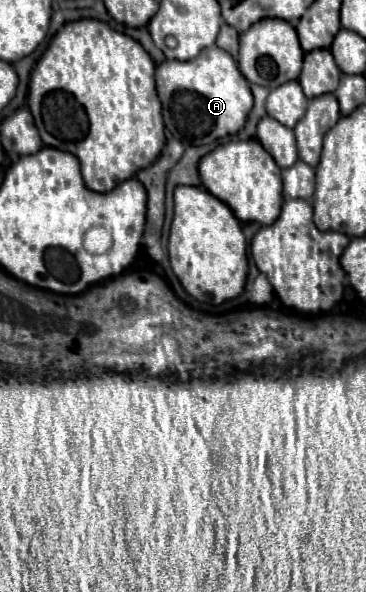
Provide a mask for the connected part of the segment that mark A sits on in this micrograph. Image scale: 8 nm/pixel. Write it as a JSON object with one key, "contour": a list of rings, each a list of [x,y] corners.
{"contour":[[[210,46],[198,54],[198,58],[180,62],[164,60],[156,66],[156,92],[162,102],[162,116],[172,136],[190,146],[204,146],[236,134],[244,128],[248,112],[252,110],[252,92],[242,78],[234,58],[218,48]]]}

